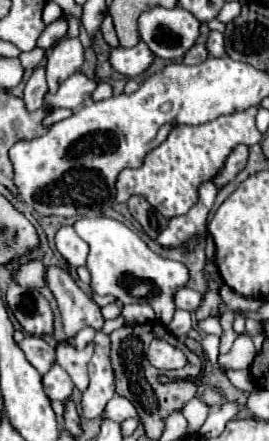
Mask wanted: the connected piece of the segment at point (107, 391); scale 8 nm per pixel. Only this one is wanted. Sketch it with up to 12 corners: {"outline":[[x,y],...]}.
{"outline":[[96,332],[82,414],[102,416],[114,396],[110,338]]}

